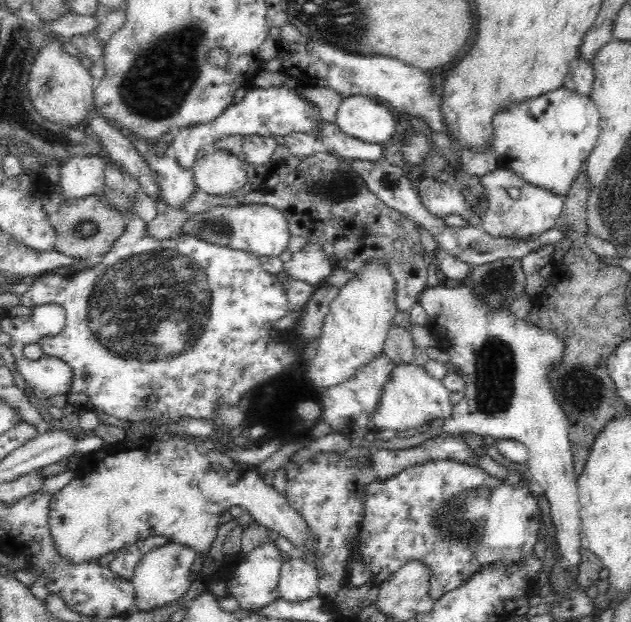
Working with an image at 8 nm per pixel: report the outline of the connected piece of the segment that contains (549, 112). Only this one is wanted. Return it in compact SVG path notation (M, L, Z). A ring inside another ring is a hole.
M564 87L552 90L535 98L510 103L493 117L492 146L498 159L497 167L512 170L524 182L552 191L564 200L567 192L580 174L582 164L587 162L599 138L600 116L594 102L587 96L576 94Z

